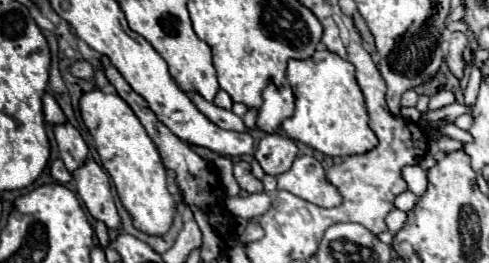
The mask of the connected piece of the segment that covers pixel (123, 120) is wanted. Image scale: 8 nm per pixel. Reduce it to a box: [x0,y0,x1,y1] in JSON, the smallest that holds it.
[80,90,176,236]

